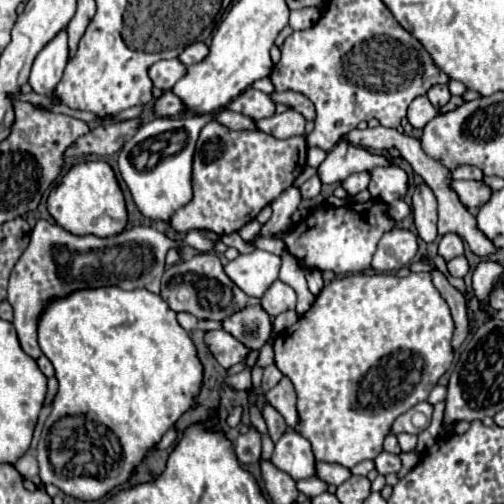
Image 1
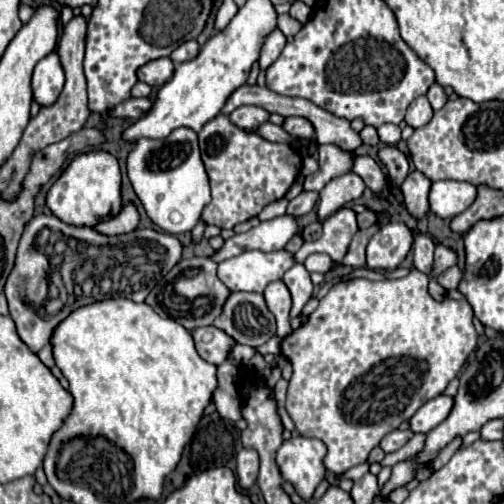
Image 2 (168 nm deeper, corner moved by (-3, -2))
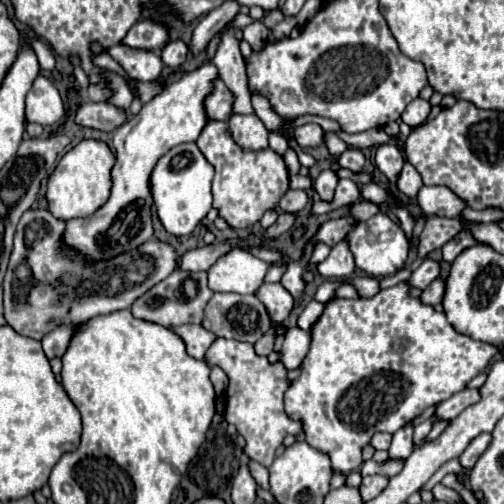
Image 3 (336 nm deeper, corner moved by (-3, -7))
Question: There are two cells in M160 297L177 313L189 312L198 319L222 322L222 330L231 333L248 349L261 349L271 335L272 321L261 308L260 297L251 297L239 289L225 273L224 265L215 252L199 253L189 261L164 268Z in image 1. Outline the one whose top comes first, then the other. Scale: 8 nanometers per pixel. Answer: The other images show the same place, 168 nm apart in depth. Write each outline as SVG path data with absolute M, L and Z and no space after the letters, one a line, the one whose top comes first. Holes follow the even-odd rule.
M215 252L199 253L189 261L164 268L160 297L177 313L189 312L198 319L220 322L228 320L229 316L242 309L261 307L260 297L251 297L231 281Z
M254 306L233 313L222 324L222 330L231 333L237 341L252 350L261 349L266 345L272 331L270 315L261 307Z

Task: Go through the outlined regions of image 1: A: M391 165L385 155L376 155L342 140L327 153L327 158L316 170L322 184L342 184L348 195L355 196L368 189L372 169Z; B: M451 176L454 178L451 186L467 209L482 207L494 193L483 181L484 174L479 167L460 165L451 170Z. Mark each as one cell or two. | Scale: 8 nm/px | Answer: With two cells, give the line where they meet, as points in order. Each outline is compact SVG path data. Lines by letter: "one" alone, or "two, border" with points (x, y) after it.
A: two, border (369, 172), (366, 170), (354, 172), (347, 176), (342, 183)
B: two, border (454, 179), (475, 178), (482, 180)

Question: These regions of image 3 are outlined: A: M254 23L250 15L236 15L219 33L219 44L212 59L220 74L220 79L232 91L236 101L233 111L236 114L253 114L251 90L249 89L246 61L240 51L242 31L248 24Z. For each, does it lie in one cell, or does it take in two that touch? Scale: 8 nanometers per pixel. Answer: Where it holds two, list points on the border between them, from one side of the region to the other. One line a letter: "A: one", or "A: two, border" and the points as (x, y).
A: one

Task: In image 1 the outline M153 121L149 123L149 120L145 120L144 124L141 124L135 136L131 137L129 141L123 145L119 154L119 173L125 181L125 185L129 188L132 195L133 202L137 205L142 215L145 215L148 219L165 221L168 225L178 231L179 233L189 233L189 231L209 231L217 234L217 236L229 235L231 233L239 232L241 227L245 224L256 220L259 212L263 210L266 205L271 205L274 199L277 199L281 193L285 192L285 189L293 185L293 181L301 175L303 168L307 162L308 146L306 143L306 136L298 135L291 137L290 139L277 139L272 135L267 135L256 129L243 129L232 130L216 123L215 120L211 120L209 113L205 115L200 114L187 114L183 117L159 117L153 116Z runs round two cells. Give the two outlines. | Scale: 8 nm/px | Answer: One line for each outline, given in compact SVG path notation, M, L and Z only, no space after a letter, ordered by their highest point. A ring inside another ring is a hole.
M190 113L183 117L152 118L151 123L145 120L135 136L118 152L118 167L141 214L151 220L167 222L193 197L191 178L196 143L201 129L211 121L211 115Z
M215 120L208 121L200 131L192 163L193 197L186 205L179 207L166 223L173 230L184 234L189 231L209 231L222 236L239 232L245 224L256 220L266 205L271 205L274 199L293 185L293 181L301 175L306 165L307 151L304 135L282 140L257 128L232 130L216 123Z

